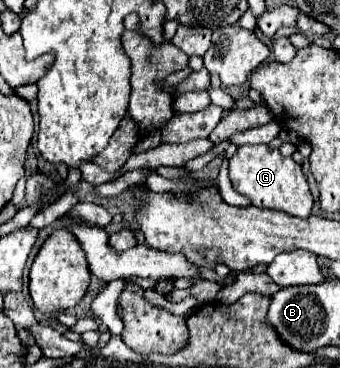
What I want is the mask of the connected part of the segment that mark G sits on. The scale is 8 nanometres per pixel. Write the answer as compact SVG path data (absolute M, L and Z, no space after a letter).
M240 146L238 152L230 158L230 180L236 192L250 198L258 208L274 208L298 218L312 214L314 200L308 188L308 182L302 174L302 168L292 158L284 158L278 150L268 150L268 146Z

